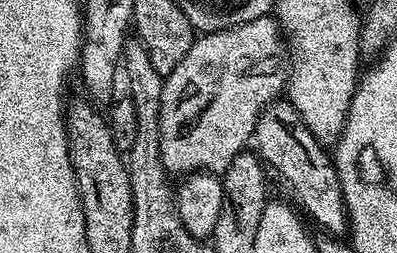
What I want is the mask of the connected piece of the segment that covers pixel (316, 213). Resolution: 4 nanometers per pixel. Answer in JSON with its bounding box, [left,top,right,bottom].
[252,100,350,236]

